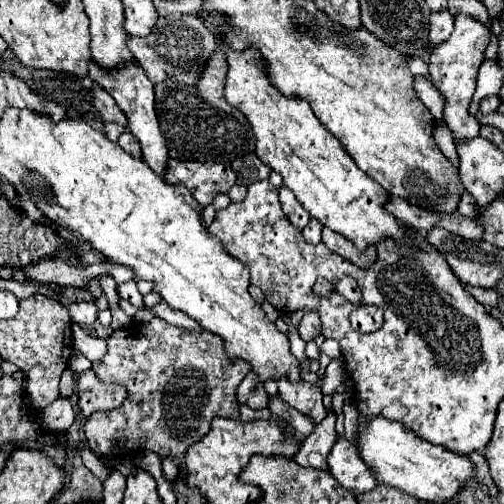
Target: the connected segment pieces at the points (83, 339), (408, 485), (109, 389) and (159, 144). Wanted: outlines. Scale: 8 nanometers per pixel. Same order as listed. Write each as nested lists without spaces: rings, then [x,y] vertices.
[[[76,323],[72,325],[72,339],[74,339],[74,349],[78,349],[90,361],[100,361],[100,357],[104,357],[106,353],[106,341],[86,333]]]
[[[384,417],[358,421],[358,437],[354,445],[358,447],[364,463],[372,467],[380,485],[396,487],[424,501],[444,503],[452,499],[468,479],[474,477],[474,467],[468,457],[416,437],[416,433],[412,433],[412,429],[404,429],[400,421],[388,421]]]
[[[88,369],[80,375],[76,393],[78,393],[78,405],[86,417],[100,409],[104,409],[104,411],[116,409],[128,397],[128,393],[122,385],[102,383],[96,377],[96,373],[92,373],[92,369]]]
[[[90,59],[88,65],[90,65],[88,67],[90,77],[98,85],[102,85],[104,89],[108,89],[108,93],[116,99],[118,107],[126,113],[126,117],[128,117],[128,129],[140,141],[144,161],[154,169],[154,173],[164,175],[164,167],[166,167],[166,161],[168,161],[168,149],[166,149],[166,141],[164,141],[164,137],[160,133],[158,119],[156,119],[156,113],[154,113],[154,85],[148,79],[148,75],[144,73],[144,69],[138,63],[134,63],[134,61],[124,61],[122,65],[112,67],[112,69],[104,69],[96,61],[92,61],[92,59]]]

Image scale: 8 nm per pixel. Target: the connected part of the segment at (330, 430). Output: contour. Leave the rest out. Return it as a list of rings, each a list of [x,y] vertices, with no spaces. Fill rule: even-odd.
[[[328,411],[324,421],[314,427],[312,435],[308,435],[296,453],[296,461],[304,467],[316,467],[316,469],[328,469],[326,457],[332,451],[332,445],[336,443],[336,413]]]

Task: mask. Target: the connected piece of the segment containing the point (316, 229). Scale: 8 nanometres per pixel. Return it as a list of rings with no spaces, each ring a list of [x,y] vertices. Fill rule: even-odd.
[[[310,219],[310,223],[302,229],[302,235],[304,235],[304,239],[308,241],[308,243],[312,243],[312,245],[318,245],[320,241],[322,241],[322,237],[320,237],[320,231],[322,231],[322,225],[320,225],[320,221],[316,221],[316,219]]]

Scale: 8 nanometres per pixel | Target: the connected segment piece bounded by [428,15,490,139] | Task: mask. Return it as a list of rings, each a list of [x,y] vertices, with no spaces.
[[[458,15],[454,21],[452,35],[430,51],[428,75],[432,79],[432,85],[444,97],[444,121],[450,127],[450,131],[454,133],[454,139],[470,139],[470,137],[478,135],[480,123],[476,117],[468,115],[468,105],[470,105],[474,89],[476,89],[476,75],[478,75],[480,63],[484,61],[482,53],[484,53],[488,41],[490,41],[490,31],[486,25],[478,23],[474,17]]]

